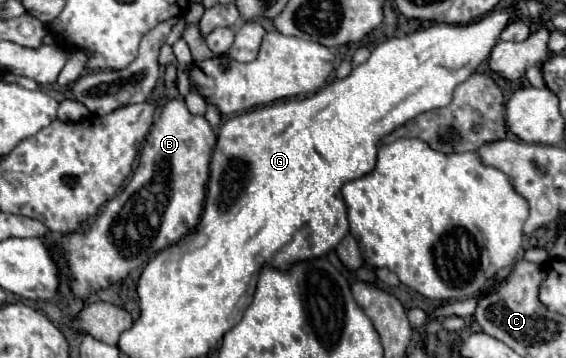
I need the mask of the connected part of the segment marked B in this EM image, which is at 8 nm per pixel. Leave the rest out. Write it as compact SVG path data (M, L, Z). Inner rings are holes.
M184 98L166 102L158 122L146 136L138 168L124 192L114 196L100 210L90 230L84 234L74 232L60 240L72 272L70 288L76 296L88 298L92 292L126 278L134 268L144 266L156 252L178 242L198 224L206 198L208 164L214 146L216 134L204 116L190 114ZM198 170L202 172L202 196Z

